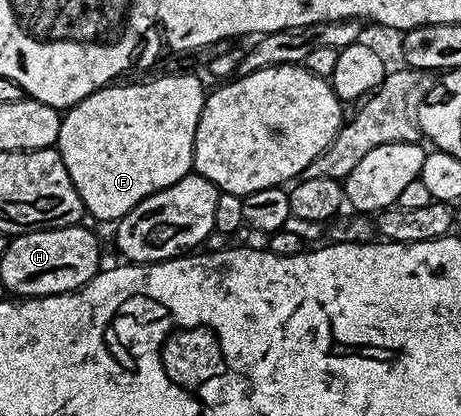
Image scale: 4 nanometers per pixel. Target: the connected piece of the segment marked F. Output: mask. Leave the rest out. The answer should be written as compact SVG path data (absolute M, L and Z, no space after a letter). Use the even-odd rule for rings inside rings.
M160 76L157 78L157 80L148 80L145 82L145 84L120 84L124 82L116 82L113 83L111 86L105 86L102 88L99 88L97 92L94 94L90 94L83 100L82 102L78 102L73 106L73 108L67 109L63 113L62 119L60 121L60 129L58 130L58 138L55 142L55 149L57 152L60 153L60 157L62 158L62 162L66 166L66 170L70 174L70 178L74 182L74 186L78 190L78 194L82 198L82 202L84 203L84 210L85 213L89 217L91 216L97 216L100 220L109 220L109 222L115 222L118 220L121 220L122 217L127 214L127 212L130 211L134 206L138 206L138 202L142 202L144 199L146 199L147 196L150 194L154 194L155 192L160 192L163 190L163 188L168 188L173 184L174 182L178 182L182 179L182 177L189 175L193 171L192 167L192 151L194 150L194 138L196 137L196 131L198 130L198 118L202 114L202 110L204 109L204 97L206 95L206 88L203 88L202 85L200 85L200 80L196 76Z

